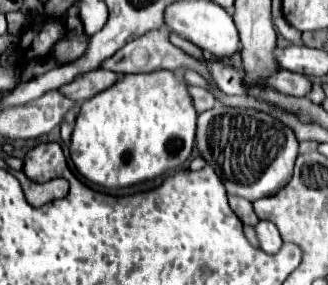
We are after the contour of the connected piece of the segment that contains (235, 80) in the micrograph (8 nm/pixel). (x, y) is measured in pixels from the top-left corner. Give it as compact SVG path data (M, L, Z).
M221 61L217 63L207 63L207 69L211 71L213 79L217 81L219 89L227 95L243 95L245 85L243 85L243 69L227 67Z

